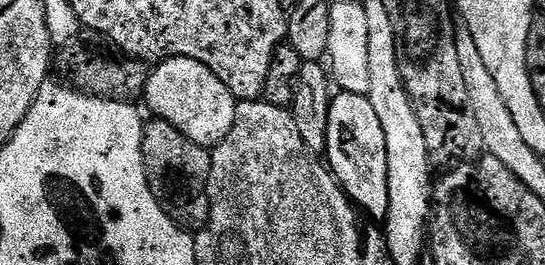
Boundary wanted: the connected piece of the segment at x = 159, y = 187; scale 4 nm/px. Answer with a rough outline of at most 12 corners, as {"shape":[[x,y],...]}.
{"shape":[[153,117],[141,128],[155,201],[179,227],[209,221],[210,148]]}

